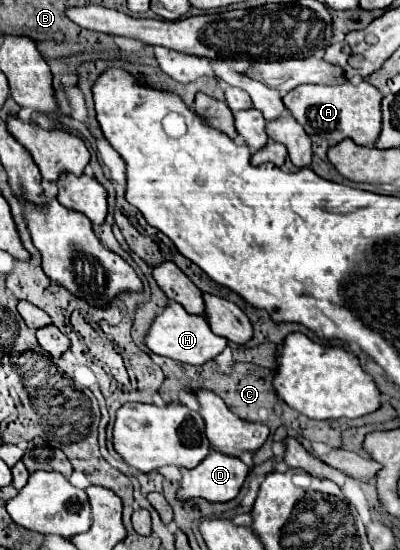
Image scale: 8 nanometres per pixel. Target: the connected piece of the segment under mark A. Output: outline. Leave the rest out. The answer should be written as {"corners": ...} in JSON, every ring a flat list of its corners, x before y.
{"corners":[[362,81,358,85,352,83,300,85,288,91,282,97,282,101,308,135,320,135,324,139,334,139,334,141,342,141,350,137,364,147,376,145,376,139,380,135,380,125,382,125,382,109,380,109,382,93,368,81]]}

